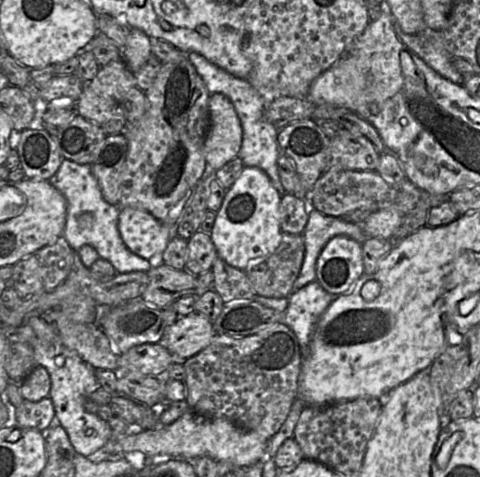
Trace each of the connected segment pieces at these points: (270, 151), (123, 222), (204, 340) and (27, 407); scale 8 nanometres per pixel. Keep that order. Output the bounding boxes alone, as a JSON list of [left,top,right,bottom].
[[187,52,287,196],[118,207,177,260],[158,311,215,361],[16,396,55,431]]

